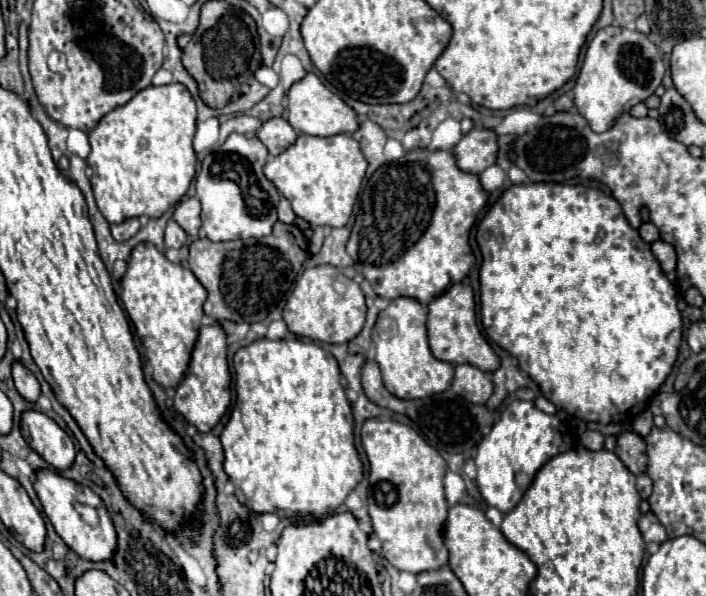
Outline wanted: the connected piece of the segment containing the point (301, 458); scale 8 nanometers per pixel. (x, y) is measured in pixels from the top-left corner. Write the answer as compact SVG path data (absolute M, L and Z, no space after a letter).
M259 338L235 354L235 406L221 434L225 472L235 484L239 502L255 512L273 512L279 518L333 514L363 478L363 462L353 440L353 412L341 384L339 364L316 342L289 338Z

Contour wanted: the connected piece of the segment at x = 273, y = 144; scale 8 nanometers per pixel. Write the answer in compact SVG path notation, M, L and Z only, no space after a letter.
M279 116L279 118L267 120L257 132L257 138L267 146L269 154L277 156L285 152L291 144L295 144L297 132L293 130L293 126L287 122L285 116Z

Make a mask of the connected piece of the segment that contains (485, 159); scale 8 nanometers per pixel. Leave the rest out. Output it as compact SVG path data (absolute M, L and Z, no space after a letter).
M473 128L455 146L455 158L461 170L471 174L481 174L485 168L493 166L497 160L497 134L493 130Z

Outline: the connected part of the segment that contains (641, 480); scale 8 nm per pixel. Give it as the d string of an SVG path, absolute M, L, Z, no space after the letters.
M639 474L637 476L637 492L641 494L643 500L647 500L651 496L651 490L653 490L653 482L647 474Z

